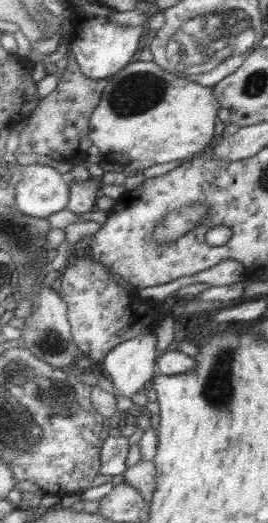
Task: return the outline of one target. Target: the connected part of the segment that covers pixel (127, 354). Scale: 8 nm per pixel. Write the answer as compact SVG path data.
M140 334L114 346L101 360L102 373L124 398L143 391L142 385L153 378L156 341L153 334Z

